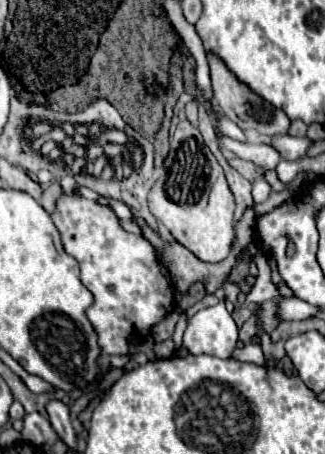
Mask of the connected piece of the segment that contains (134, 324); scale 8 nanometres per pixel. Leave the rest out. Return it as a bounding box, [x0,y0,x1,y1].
[51,194,173,354]

